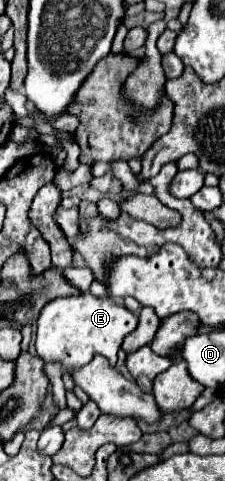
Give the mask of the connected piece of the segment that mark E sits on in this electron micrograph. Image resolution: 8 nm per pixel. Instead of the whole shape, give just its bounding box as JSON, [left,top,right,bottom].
[36,293,138,369]

